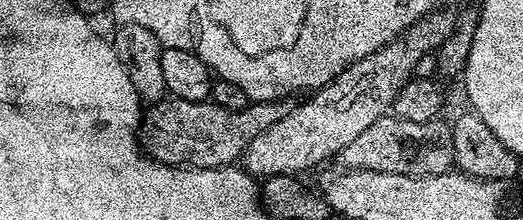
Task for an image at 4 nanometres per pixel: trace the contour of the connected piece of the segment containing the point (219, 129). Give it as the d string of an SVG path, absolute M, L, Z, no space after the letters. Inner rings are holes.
M164 97L157 102L150 104L142 112L137 138L139 146L150 158L159 163L168 163L171 167L229 167L232 166L242 156L243 150L269 125L277 125L285 113L289 113L293 103L290 98L274 99L271 103L248 102L245 109L234 111L233 109L221 109L221 105L204 101L185 101L174 97Z

